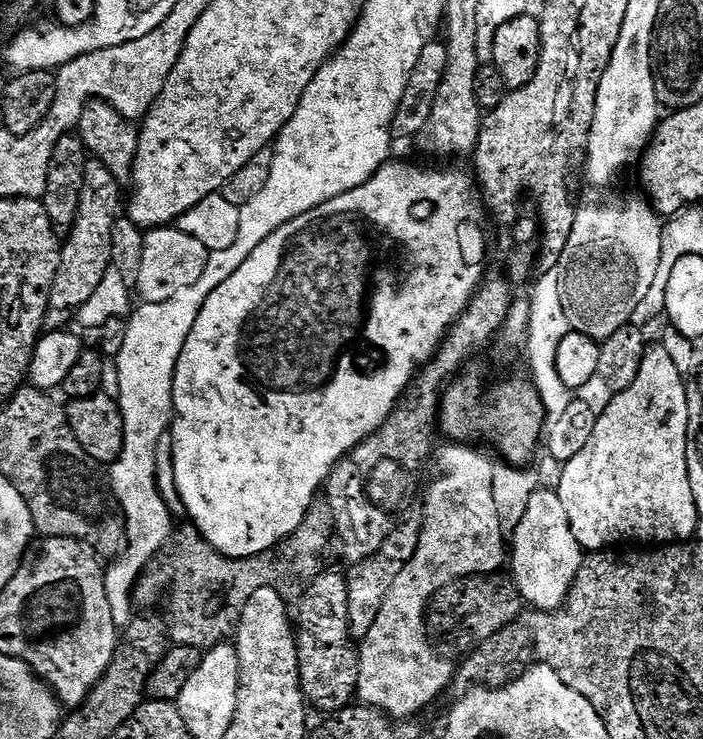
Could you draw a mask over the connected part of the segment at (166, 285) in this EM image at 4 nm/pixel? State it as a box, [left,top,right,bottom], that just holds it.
[135,226,209,304]

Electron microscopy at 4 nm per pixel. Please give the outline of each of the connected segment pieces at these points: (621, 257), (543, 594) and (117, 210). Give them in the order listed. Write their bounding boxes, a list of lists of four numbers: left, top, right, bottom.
[[554,199,665,342],[510,490,585,612],[44,159,122,330]]

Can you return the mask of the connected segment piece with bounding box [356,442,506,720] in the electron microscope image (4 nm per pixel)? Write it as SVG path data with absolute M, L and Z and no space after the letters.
M448 442L440 452L440 468L444 473L423 493L424 525L418 528L416 548L411 558L404 563L399 574L394 578L382 610L378 610L378 619L370 626L370 634L359 641L360 665L356 696L359 703L379 708L386 715L397 720L419 717L423 708L428 708L440 695L451 689L454 675L454 664L451 664L445 653L430 639L426 613L430 598L442 586L455 580L467 580L481 574L496 574L506 564L506 525L500 521L498 506L494 506L494 474L497 465L476 446L464 442Z

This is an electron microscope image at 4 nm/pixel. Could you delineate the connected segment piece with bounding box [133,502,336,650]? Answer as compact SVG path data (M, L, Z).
M313 502L306 518L294 530L294 534L275 544L270 550L266 550L257 556L251 556L245 560L235 560L216 552L206 542L206 538L195 530L189 532L173 531L172 539L152 557L147 568L140 573L139 580L133 588L133 603L144 610L152 610L156 603L164 596L164 584L168 584L168 616L166 615L166 635L173 645L181 648L198 648L207 650L215 644L225 643L235 633L236 624L240 621L242 610L254 594L254 590L272 588L286 602L299 601L304 595L305 588L311 584L313 578L322 570L320 559L328 548L328 543L333 543L336 523L332 517L332 511L327 502Z

